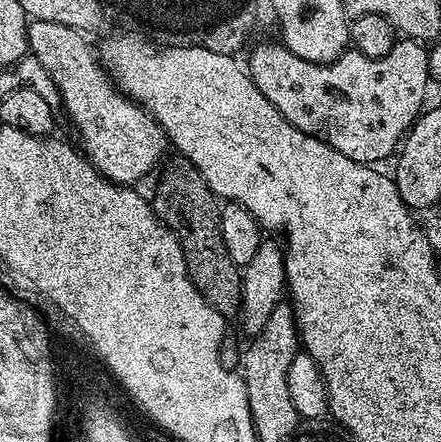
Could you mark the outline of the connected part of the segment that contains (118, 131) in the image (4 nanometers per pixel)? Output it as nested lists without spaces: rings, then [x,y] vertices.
[[[31,19],[26,30],[29,55],[35,56],[43,64],[44,70],[48,70],[48,74],[52,76],[52,82],[56,82],[62,99],[62,112],[70,119],[71,126],[82,139],[82,155],[98,173],[108,177],[113,184],[137,185],[137,180],[144,179],[154,167],[157,169],[163,163],[162,155],[166,148],[168,152],[166,131],[150,117],[149,112],[144,111],[129,96],[122,95],[121,90],[111,80],[110,73],[102,67],[95,45],[93,48],[86,40],[89,40],[87,33],[72,26],[64,26],[60,22]]]

